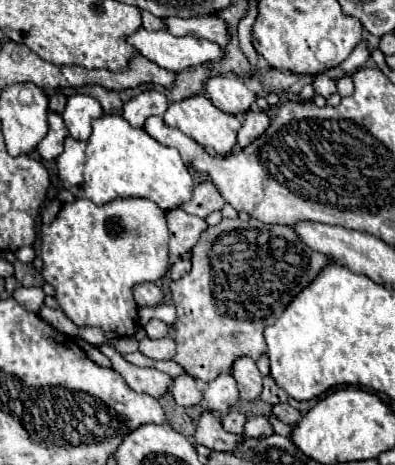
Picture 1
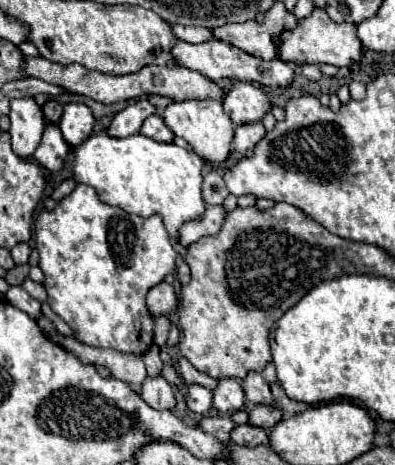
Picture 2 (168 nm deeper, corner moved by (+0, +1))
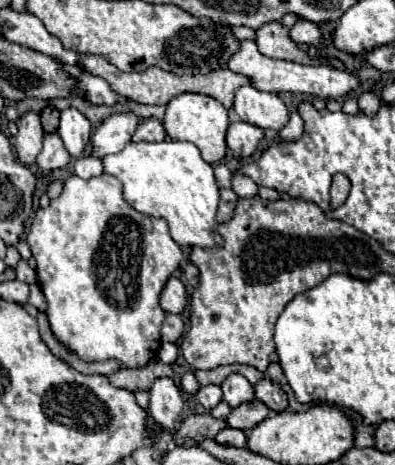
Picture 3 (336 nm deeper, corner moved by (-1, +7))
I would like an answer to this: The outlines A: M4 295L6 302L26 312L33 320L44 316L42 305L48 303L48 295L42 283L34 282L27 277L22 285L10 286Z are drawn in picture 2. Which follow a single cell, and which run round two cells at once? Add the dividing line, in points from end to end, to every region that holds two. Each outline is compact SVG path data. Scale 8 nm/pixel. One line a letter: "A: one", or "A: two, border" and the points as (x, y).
A: two, border (22, 285), (27, 292), (42, 304)

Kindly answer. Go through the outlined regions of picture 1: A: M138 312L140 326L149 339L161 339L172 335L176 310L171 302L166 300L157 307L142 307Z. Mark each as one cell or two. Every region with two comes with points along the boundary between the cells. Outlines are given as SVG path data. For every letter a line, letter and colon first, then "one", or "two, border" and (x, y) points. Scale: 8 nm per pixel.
A: two, border (142, 326), (154, 317), (171, 327)

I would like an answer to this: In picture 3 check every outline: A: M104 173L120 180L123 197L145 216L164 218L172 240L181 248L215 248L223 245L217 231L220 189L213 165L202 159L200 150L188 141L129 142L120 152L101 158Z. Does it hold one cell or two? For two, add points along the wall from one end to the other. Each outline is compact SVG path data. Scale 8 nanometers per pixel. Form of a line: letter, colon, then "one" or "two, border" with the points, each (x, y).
A: one

